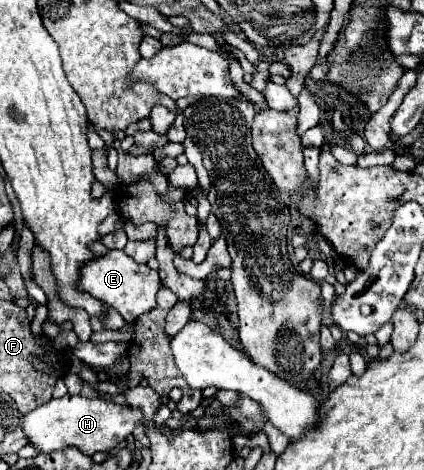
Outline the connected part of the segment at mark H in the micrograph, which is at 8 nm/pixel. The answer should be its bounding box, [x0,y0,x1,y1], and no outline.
[23,396,145,454]

